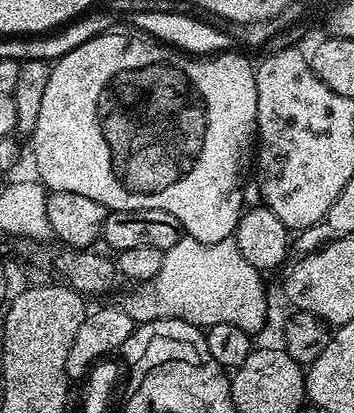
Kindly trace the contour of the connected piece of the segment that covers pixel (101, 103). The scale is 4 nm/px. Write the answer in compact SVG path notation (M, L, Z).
M103 32L95 38L80 43L74 50L67 51L51 65L51 79L47 79L47 88L43 91L43 104L39 106L39 123L31 134L33 141L33 161L37 164L36 176L40 184L49 191L75 191L78 195L87 195L95 203L103 203L106 210L139 211L154 209L167 211L179 219L182 230L194 237L199 243L219 243L228 241L236 234L237 224L243 212L241 205L241 160L245 152L250 152L255 141L257 127L257 92L255 91L254 62L249 62L238 51L220 52L210 56L186 55L175 48L162 44L145 35Z

